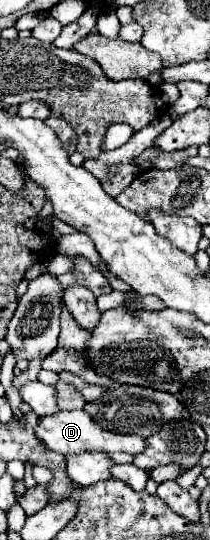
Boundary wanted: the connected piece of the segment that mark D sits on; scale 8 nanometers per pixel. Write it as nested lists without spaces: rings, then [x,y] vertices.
[[[61,411],[49,417],[39,417],[39,423],[35,425],[35,437],[49,447],[55,453],[61,455],[71,455],[71,453],[87,453],[87,451],[105,451],[105,453],[115,453],[115,451],[125,451],[125,453],[141,453],[145,449],[145,439],[137,435],[119,435],[119,433],[109,433],[103,431],[101,427],[95,425],[95,421],[83,411]]]

